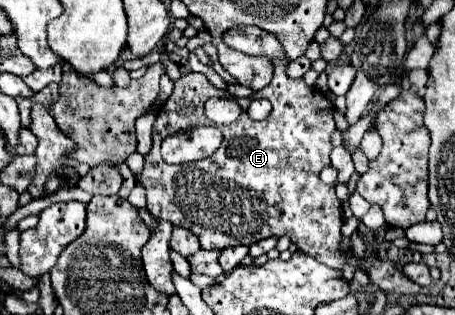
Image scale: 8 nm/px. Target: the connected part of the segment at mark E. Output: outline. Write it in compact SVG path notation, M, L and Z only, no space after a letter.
M237 25L229 29L223 35L225 43L231 45L237 51L245 51L247 55L267 55L273 65L275 65L275 75L273 81L261 91L261 99L271 101L273 109L267 119L263 121L253 121L247 115L247 107L251 99L239 99L241 107L241 117L231 123L231 125L219 125L223 131L225 139L221 147L207 159L203 161L193 161L185 165L169 165L161 159L159 147L167 135L175 133L189 133L193 127L199 125L215 125L211 119L205 117L203 105L209 97L225 97L227 93L215 89L205 75L201 73L189 73L183 75L181 79L175 81L173 95L167 99L167 103L159 109L157 121L153 125L153 149L149 155L145 155L145 169L141 173L141 183L147 189L147 209L151 215L157 219L165 219L171 225L185 227L191 233L197 235L201 241L201 249L227 249L227 247L237 247L237 245L253 245L261 239L267 237L283 237L287 235L291 243L303 251L305 255L311 255L323 265L329 265L333 269L343 269L347 263L347 257L339 251L339 241L341 241L341 203L335 195L335 185L327 185L319 179L319 173L325 165L329 165L329 153L331 153L331 135L335 131L335 121L333 121L333 105L327 97L319 93L315 87L307 87L303 79L289 79L285 75L287 61L285 53L271 37L271 33L265 33L259 27L247 27L247 25Z

